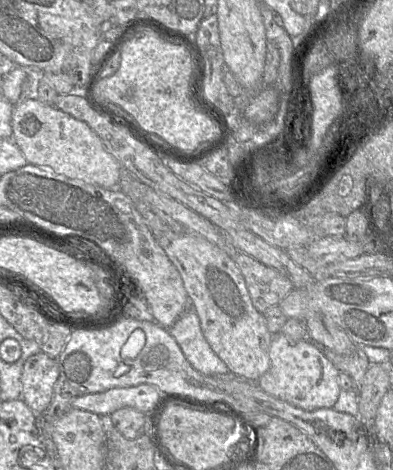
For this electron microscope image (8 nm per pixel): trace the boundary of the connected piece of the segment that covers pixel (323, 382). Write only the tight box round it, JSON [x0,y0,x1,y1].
[257,333,341,410]

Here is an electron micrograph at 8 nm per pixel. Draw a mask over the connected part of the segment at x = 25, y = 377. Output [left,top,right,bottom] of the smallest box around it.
[21,352,58,414]

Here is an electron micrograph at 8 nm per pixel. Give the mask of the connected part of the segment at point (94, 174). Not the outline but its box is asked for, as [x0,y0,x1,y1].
[12,99,121,189]

